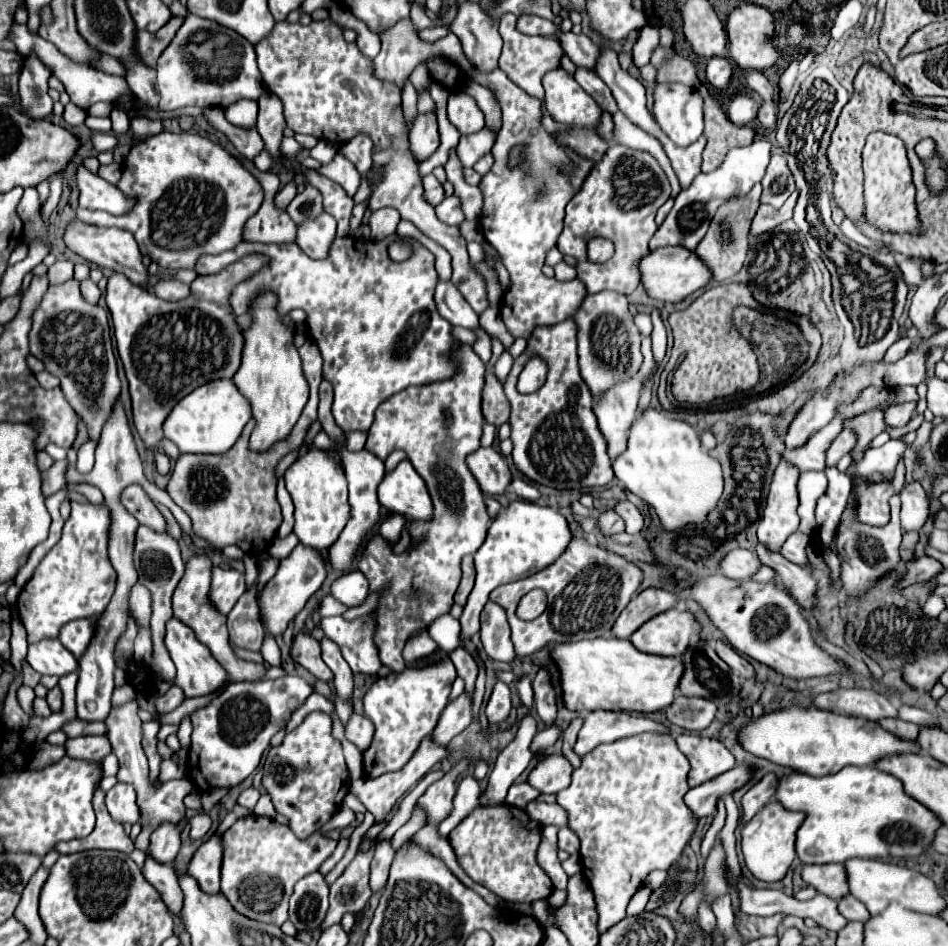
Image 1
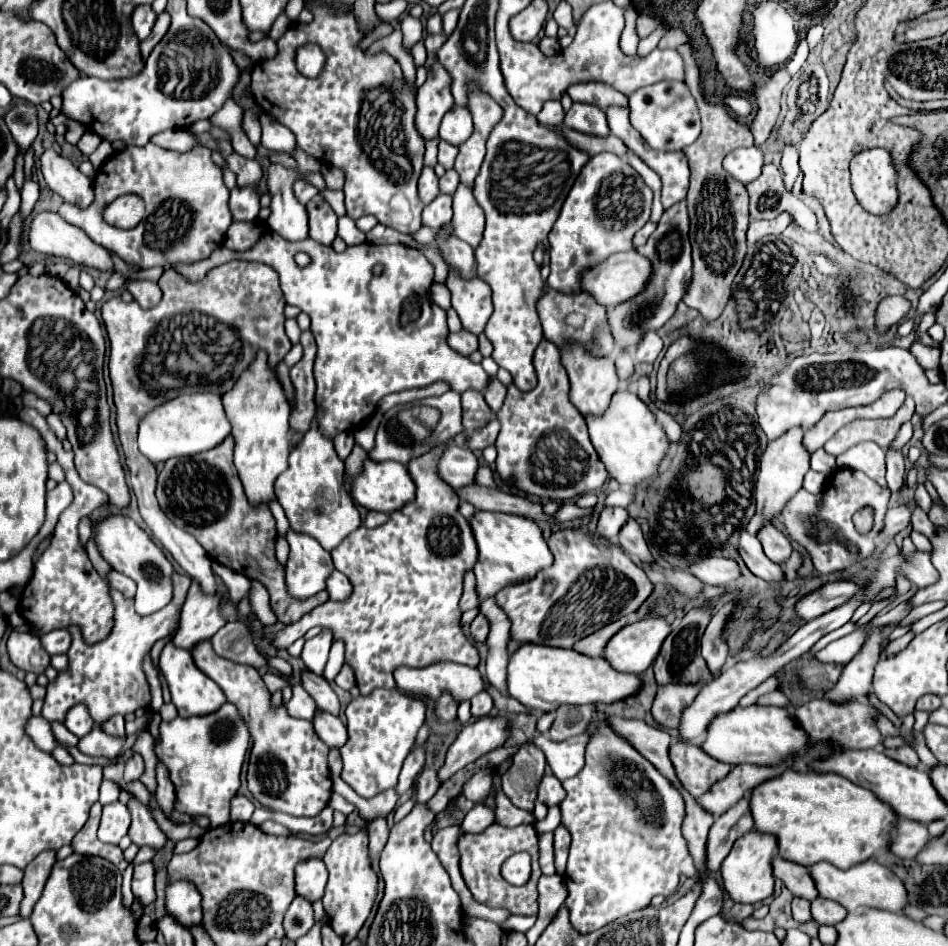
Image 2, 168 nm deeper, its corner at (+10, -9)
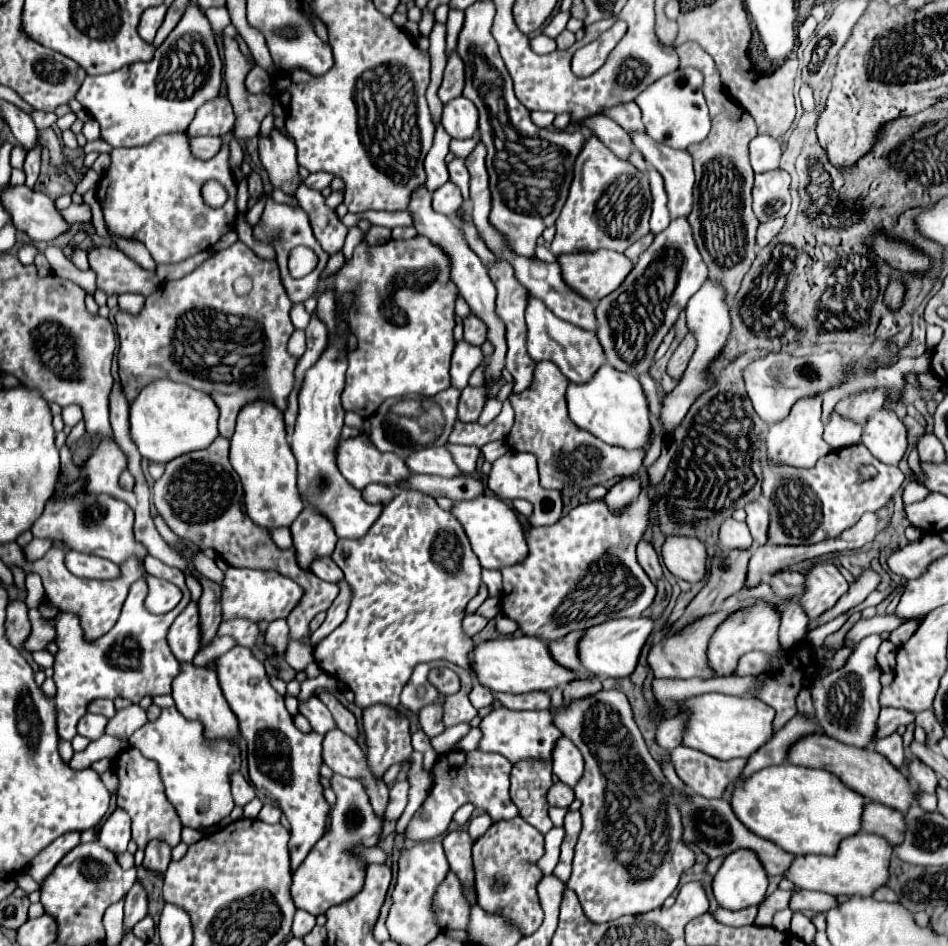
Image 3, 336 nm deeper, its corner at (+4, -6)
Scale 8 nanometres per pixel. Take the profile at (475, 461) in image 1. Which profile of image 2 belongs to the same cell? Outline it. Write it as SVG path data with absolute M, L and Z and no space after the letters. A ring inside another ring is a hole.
M451 444L449 450L445 450L443 460L439 460L439 474L453 488L465 488L477 484L475 482L477 470L479 470L477 456L471 450L459 448L455 444Z

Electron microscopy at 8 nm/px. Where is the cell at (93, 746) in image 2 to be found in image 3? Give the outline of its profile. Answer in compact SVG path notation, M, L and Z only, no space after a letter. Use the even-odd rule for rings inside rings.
M131 703L129 707L115 713L115 717L109 721L109 727L105 733L129 739L129 735L133 735L133 731L137 731L145 723L147 723L145 709L141 709L137 703Z

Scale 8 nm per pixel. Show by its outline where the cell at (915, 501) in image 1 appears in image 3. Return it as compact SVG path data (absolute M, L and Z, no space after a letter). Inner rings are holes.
M883 407L865 421L863 443L883 463L899 465L907 451L905 425L891 409Z

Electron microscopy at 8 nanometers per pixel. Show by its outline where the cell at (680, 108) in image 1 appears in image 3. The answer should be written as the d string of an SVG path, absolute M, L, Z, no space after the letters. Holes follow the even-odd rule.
M679 67L673 73L657 79L637 99L643 113L647 135L667 147L687 149L693 143L701 143L711 129L709 109L703 97L703 75L693 67Z

